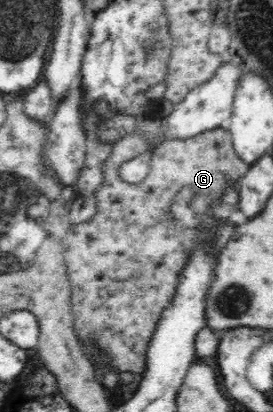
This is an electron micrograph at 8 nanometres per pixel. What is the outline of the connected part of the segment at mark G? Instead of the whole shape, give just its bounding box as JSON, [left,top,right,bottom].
[64,125,250,373]

